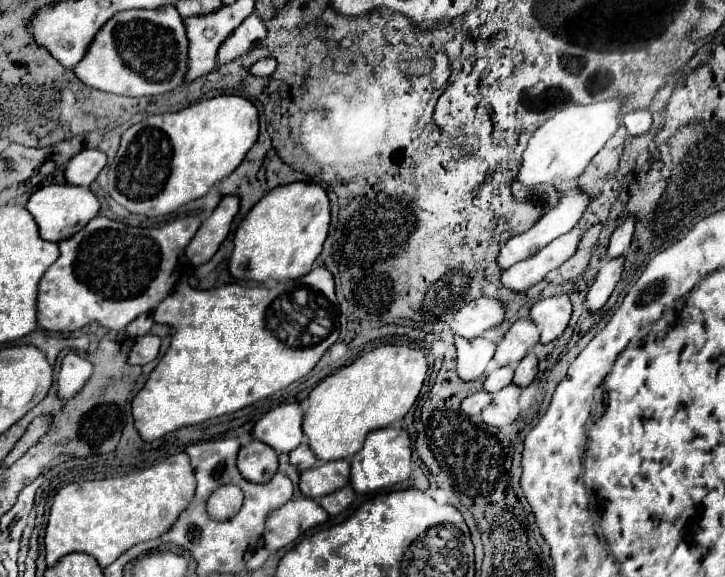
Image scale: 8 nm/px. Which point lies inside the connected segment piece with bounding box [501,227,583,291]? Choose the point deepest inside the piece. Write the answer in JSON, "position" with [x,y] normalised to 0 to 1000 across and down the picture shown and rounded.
{"position":[724,475]}

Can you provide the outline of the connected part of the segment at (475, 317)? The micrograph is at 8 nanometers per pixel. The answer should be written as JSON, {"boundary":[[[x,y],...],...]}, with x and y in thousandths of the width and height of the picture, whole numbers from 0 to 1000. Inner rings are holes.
{"boundary":[[[661,515],[628,542],[625,577],[641,588],[663,584],[669,574],[691,563],[697,553],[697,525],[683,515]]]}

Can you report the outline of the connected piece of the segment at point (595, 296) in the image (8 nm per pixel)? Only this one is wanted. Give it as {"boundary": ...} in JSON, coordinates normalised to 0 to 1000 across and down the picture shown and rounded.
{"boundary":[[[848,445],[846,452],[834,452],[826,463],[826,473],[823,473],[823,480],[821,480],[821,487],[810,508],[810,525],[812,525],[815,542],[826,539],[837,525],[843,504],[848,501],[851,487],[857,480],[859,456],[862,456],[862,445]]]}

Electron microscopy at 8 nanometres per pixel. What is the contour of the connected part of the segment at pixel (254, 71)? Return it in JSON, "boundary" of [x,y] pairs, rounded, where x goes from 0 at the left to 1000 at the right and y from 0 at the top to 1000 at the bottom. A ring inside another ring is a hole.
{"boundary":[[[368,99],[368,102],[357,102],[354,109],[349,109],[349,113],[346,113],[343,127],[346,127],[346,130],[368,133],[368,130],[374,130],[374,127],[379,123],[379,113],[382,113],[382,106],[379,106],[379,102],[374,102],[374,99]]]}

